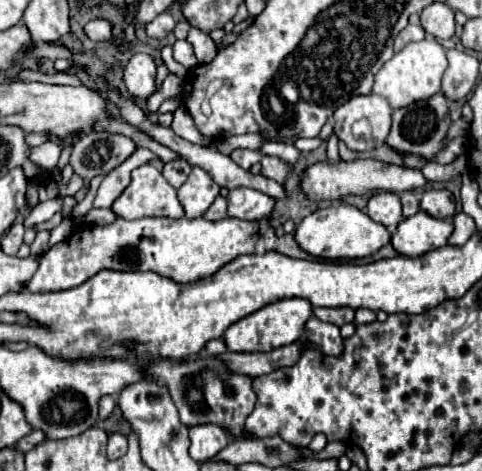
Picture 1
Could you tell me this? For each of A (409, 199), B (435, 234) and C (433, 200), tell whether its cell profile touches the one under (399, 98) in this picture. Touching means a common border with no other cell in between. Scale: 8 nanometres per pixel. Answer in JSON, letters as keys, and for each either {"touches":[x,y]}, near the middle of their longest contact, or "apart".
{"A":"apart","B":"apart","C":"apart"}

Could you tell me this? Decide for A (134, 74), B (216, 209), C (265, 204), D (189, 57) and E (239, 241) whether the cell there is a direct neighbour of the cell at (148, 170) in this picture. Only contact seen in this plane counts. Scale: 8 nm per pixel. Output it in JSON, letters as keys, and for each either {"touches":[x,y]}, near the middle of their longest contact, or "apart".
{"A":"apart","B":"apart","C":"apart","D":"apart","E":{"touches":[151,216]}}

